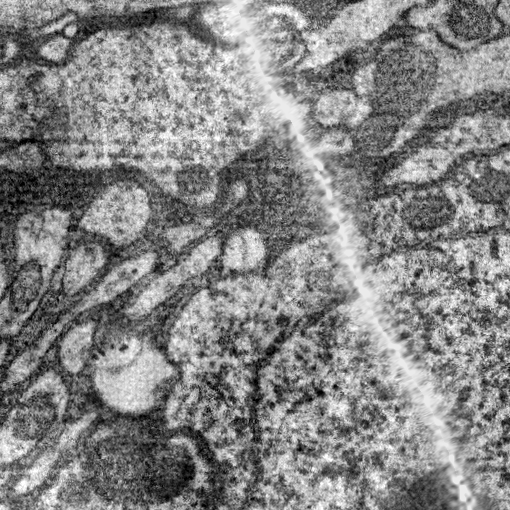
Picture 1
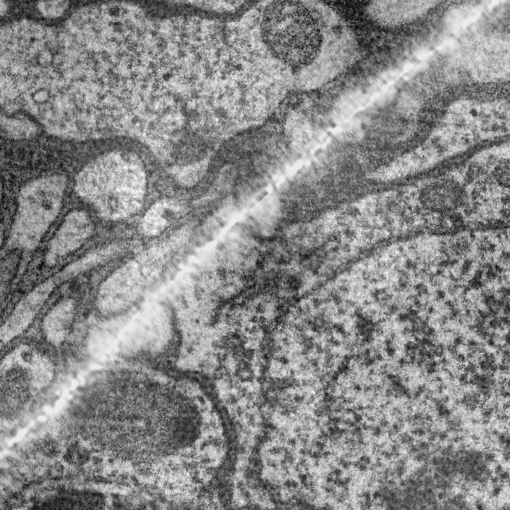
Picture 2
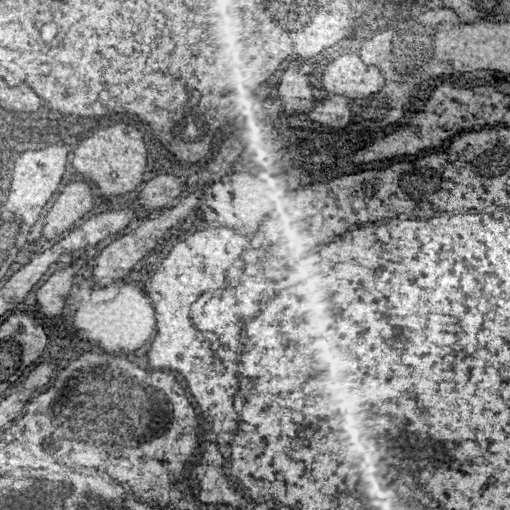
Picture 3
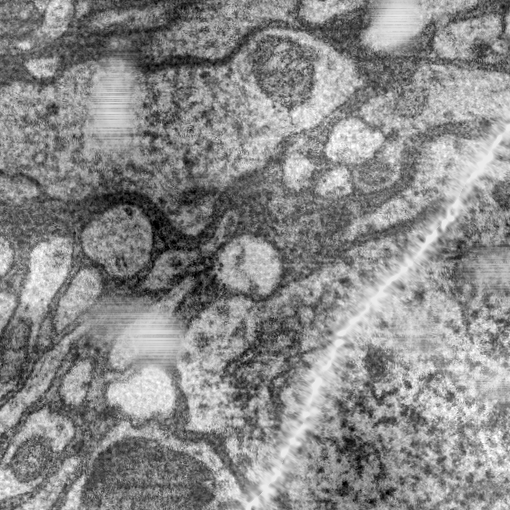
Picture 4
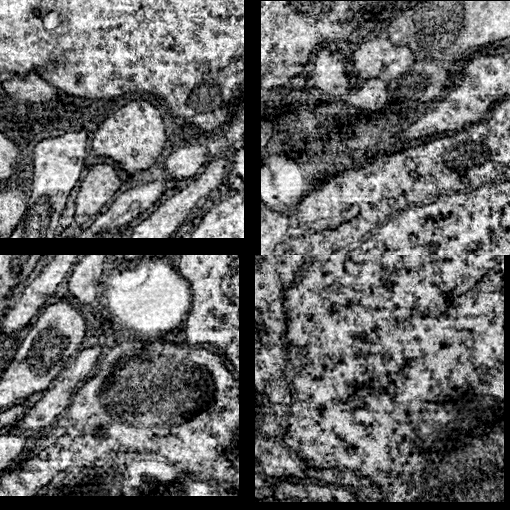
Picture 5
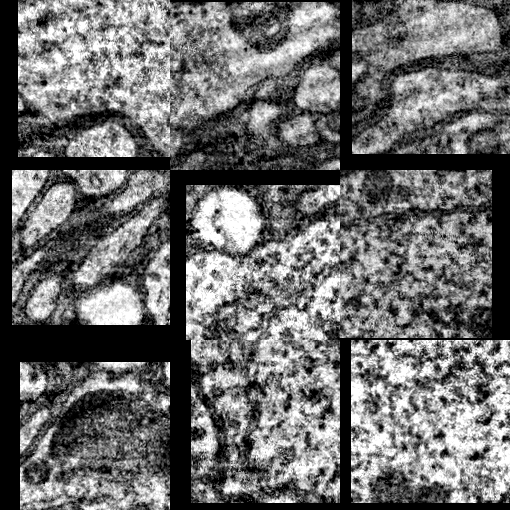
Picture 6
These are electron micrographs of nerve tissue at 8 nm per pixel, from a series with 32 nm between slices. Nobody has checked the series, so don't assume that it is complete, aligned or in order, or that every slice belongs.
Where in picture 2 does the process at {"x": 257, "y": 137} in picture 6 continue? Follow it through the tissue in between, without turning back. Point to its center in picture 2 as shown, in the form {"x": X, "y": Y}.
{"x": 298, "y": 127}

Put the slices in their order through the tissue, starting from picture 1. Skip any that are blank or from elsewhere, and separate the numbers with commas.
1, 5, 3, 2, 4, 6

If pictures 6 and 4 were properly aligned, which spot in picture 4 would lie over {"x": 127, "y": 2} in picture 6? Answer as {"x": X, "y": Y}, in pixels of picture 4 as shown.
{"x": 136, "y": 83}

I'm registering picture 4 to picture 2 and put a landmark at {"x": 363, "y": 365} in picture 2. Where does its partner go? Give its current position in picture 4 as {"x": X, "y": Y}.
{"x": 379, "y": 399}

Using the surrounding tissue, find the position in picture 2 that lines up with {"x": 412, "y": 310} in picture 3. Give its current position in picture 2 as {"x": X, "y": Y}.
{"x": 439, "y": 324}

